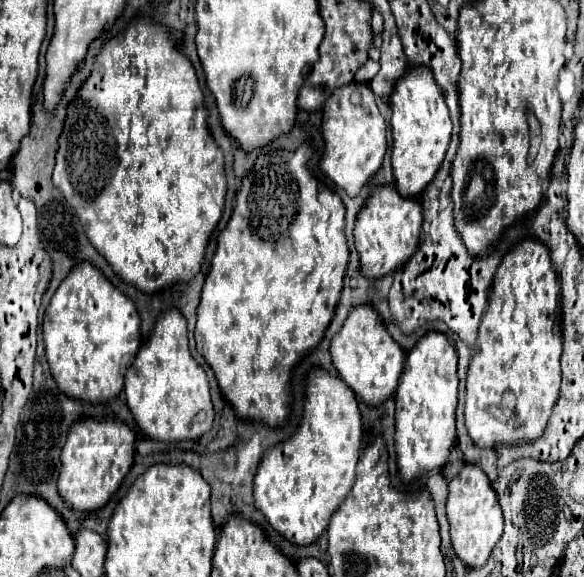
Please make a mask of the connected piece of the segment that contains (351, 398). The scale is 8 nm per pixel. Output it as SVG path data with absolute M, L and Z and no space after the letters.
M314 369L306 381L306 403L304 403L304 419L296 433L276 445L270 453L266 453L260 461L260 467L254 477L254 505L266 517L266 521L290 543L298 547L306 547L316 543L320 535L326 531L330 517L338 511L340 503L352 489L356 477L356 463L362 447L362 417L358 409L358 401L354 391L334 375L328 375L320 369Z

